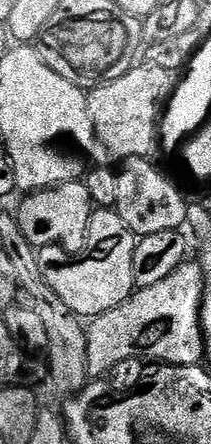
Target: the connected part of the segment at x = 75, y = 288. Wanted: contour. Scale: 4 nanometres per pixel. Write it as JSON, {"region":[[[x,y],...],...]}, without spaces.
{"region":[[[97,208],[89,223],[89,244],[76,256],[59,247],[43,248],[37,253],[43,278],[72,312],[82,318],[100,318],[112,308],[118,308],[135,291],[133,255],[138,237],[119,218],[112,208]]]}

